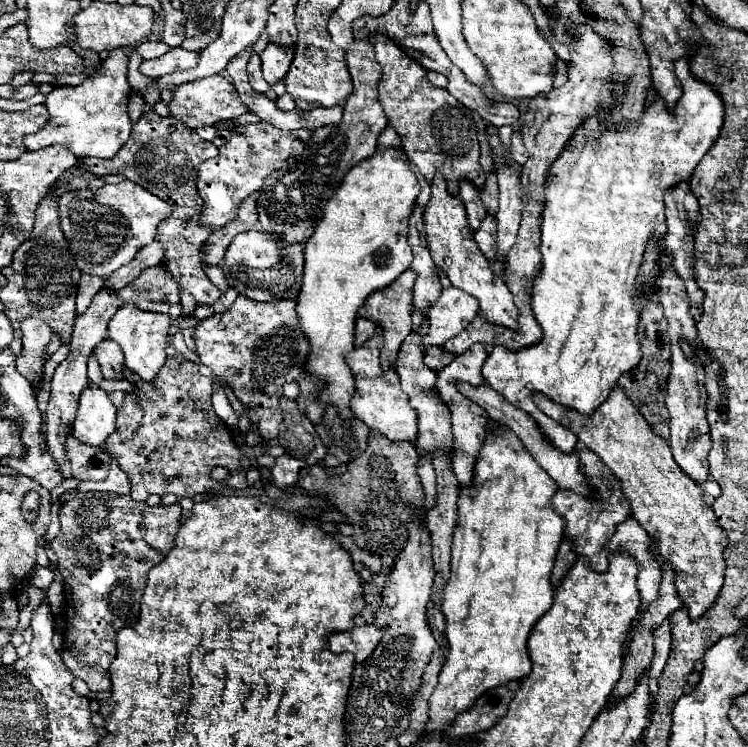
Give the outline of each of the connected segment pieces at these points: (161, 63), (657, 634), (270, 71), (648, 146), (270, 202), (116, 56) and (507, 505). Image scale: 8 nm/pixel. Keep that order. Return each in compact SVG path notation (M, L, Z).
M176 47L176 49L170 49L168 53L164 53L164 55L158 57L158 59L142 61L140 73L144 73L144 75L150 77L150 79L154 79L154 77L168 75L168 73L174 73L174 71L190 69L190 67L194 67L196 63L198 63L198 53L194 53L194 51L184 51L182 47Z
M668 619L658 627L654 629L654 657L652 657L652 665L650 665L650 677L654 673L656 681L658 677L662 675L662 669L668 661L668 655L670 655L670 623Z
M268 45L264 53L260 55L262 59L262 73L268 85L276 85L278 81L284 79L284 75L290 69L294 57L294 47L290 49L276 49L276 45Z
M678 59L676 65L674 65L674 71L676 71L676 77L682 85L682 97L676 101L676 107L672 111L668 111L666 107L666 101L656 95L654 101L650 105L644 107L642 111L642 119L638 121L622 121L616 131L610 131L608 127L602 127L600 119L598 117L590 117L590 119L584 119L582 125L574 131L574 135L570 137L570 141L566 143L566 147L562 149L562 153L558 155L558 159L550 165L548 169L548 177L546 177L546 183L544 183L544 211L542 211L542 239L540 239L540 253L542 253L542 263L540 263L540 269L536 271L536 277L534 277L534 283L532 283L532 295L530 295L530 301L532 301L532 313L536 317L536 321L540 323L542 327L542 339L538 341L538 345L530 345L530 347L522 347L518 351L510 351L502 345L494 347L492 353L488 355L484 367L482 367L482 377L486 383L490 383L504 399L508 399L512 405L516 405L518 409L526 411L528 415L532 415L536 419L536 423L540 425L540 429L544 431L546 437L550 437L550 441L560 447L562 451L572 451L574 445L576 445L576 435L562 427L560 423L548 423L548 417L534 405L532 401L532 393L534 391L540 391L544 393L546 397L550 397L552 401L556 403L562 403L566 407L572 407L580 413L592 413L602 401L606 401L608 393L612 391L614 383L618 381L618 377L630 369L634 369L640 361L640 345L638 345L638 337L636 337L636 327L638 327L638 317L640 317L640 301L636 299L636 273L638 273L638 267L642 263L642 253L644 253L644 245L648 241L648 237L658 237L662 239L664 233L666 233L666 217L664 217L664 190L670 185L676 185L678 181L684 181L684 179L690 179L694 167L700 163L700 159L706 155L706 151L712 147L712 143L718 139L720 135L720 129L722 129L722 123L724 123L724 103L722 103L722 97L710 87L706 85L704 81L696 79L692 73L690 73L690 61L688 59Z
M356 37L350 53L346 53L346 61L354 81L354 91L344 105L344 121L332 129L326 141L310 145L304 149L304 153L290 157L290 161L286 161L282 169L266 177L264 187L258 191L258 229L282 235L276 241L280 251L298 243L304 245L312 237L316 225L322 219L320 213L326 199L336 193L340 181L354 165L376 153L376 141L388 125L376 91L382 71L380 65L374 61L374 49L370 41L362 41Z
M118 49L110 51L110 57L102 63L106 67L102 73L94 77L86 77L78 87L54 87L52 93L46 95L46 107L50 111L48 123L24 137L24 145L28 151L38 151L48 145L66 145L78 159L80 157L114 157L120 147L128 141L132 127L128 119L126 93L130 93L130 85L126 81L128 71L128 55Z
M500 427L500 429L494 429L494 433L488 433L486 437L486 443L478 455L478 461L476 461L476 467L474 467L474 483L472 487L468 489L462 489L460 491L460 497L458 497L458 525L454 529L454 541L452 541L452 573L450 573L450 579L448 579L448 585L444 589L444 601L442 601L442 613L446 617L446 637L448 637L448 643L450 643L450 653L444 661L444 667L440 671L440 677L438 677L438 687L434 689L434 693L430 695L430 719L426 723L426 731L446 731L446 727L454 721L456 713L460 711L466 711L470 707L470 703L474 703L484 691L492 689L492 687L498 687L498 685L504 685L512 679L522 679L530 673L530 659L528 659L528 649L526 649L526 639L528 639L528 633L530 629L534 627L534 623L550 609L552 605L552 597L554 597L554 589L550 585L550 571L552 571L552 565L554 565L554 559L556 559L556 553L558 553L558 545L562 543L562 529L564 529L564 521L554 513L554 509L550 509L550 497L556 493L556 483L554 479L542 471L542 467L534 461L534 457L524 449L522 441L506 427Z

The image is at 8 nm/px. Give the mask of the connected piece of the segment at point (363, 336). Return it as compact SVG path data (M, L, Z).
M358 317L358 321L356 321L356 339L354 339L356 347L364 345L374 333L376 333L376 325L372 321L366 321L366 319Z

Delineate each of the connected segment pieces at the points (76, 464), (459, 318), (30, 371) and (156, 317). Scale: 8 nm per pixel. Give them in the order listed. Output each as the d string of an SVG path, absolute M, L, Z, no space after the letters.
M72 427L66 437L66 453L72 465L72 477L78 481L104 481L110 471L110 455L104 447L92 447L78 441L72 435Z
M458 287L442 291L440 299L430 307L430 329L422 339L424 347L444 345L450 337L456 337L478 315L478 301Z
M26 319L20 325L22 329L22 353L16 357L16 369L30 381L36 393L44 387L44 365L46 365L46 347L52 339L50 327L38 319Z
M122 305L108 323L108 337L116 341L126 357L126 367L140 375L142 381L152 381L166 363L166 337L168 337L168 315L142 311L136 305Z

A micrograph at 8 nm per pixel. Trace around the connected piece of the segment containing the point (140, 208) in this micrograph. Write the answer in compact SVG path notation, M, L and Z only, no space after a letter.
M128 179L114 185L106 183L98 189L66 191L58 201L60 229L70 243L76 267L82 273L98 275L102 279L130 263L142 247L150 245L156 237L158 223L170 217L170 211L166 201Z

